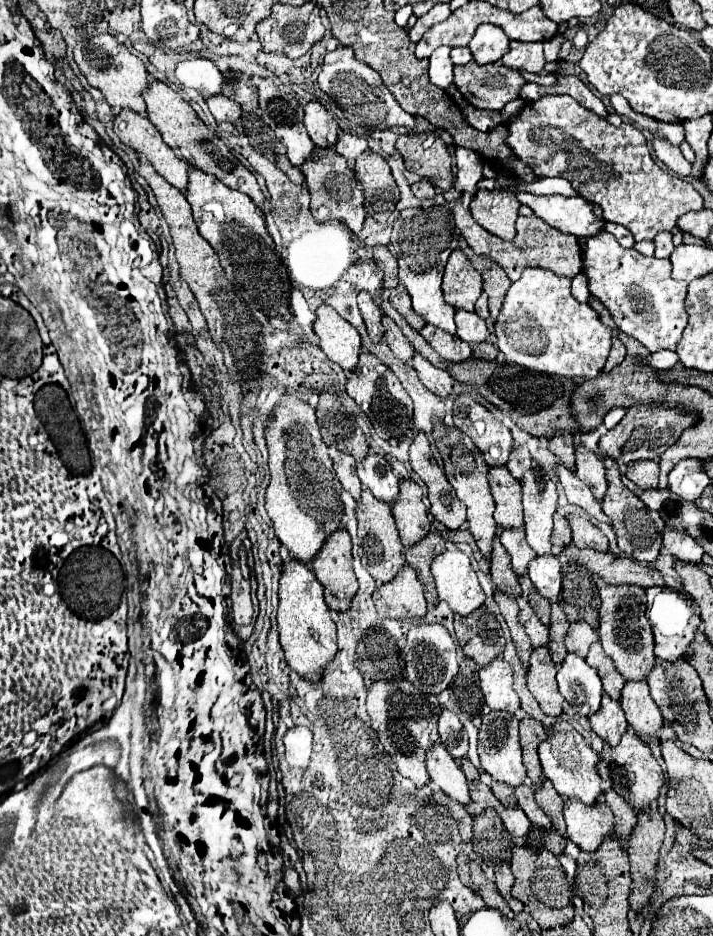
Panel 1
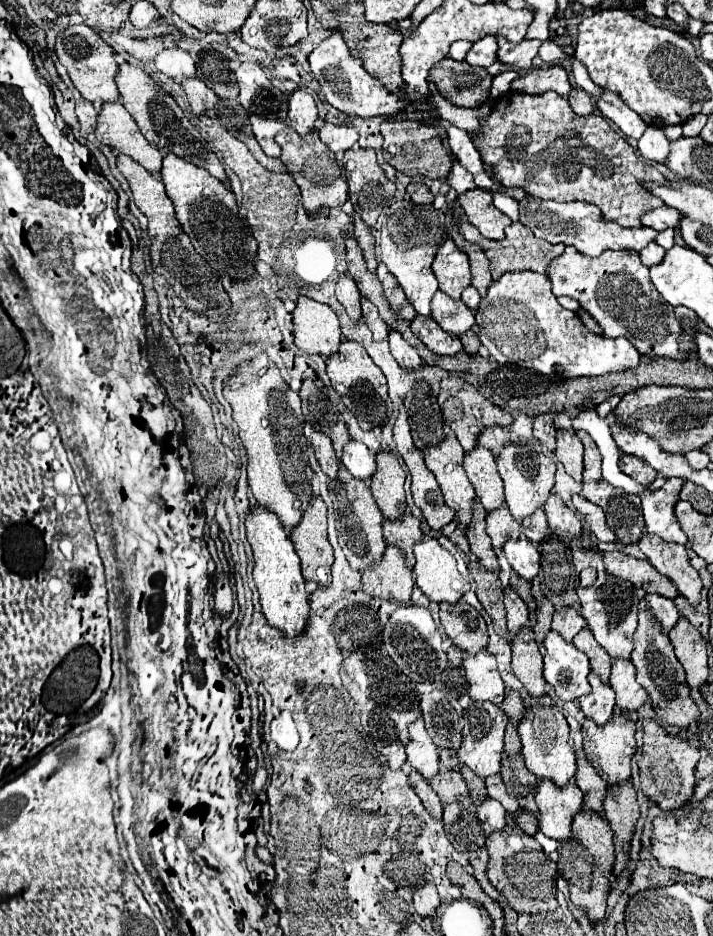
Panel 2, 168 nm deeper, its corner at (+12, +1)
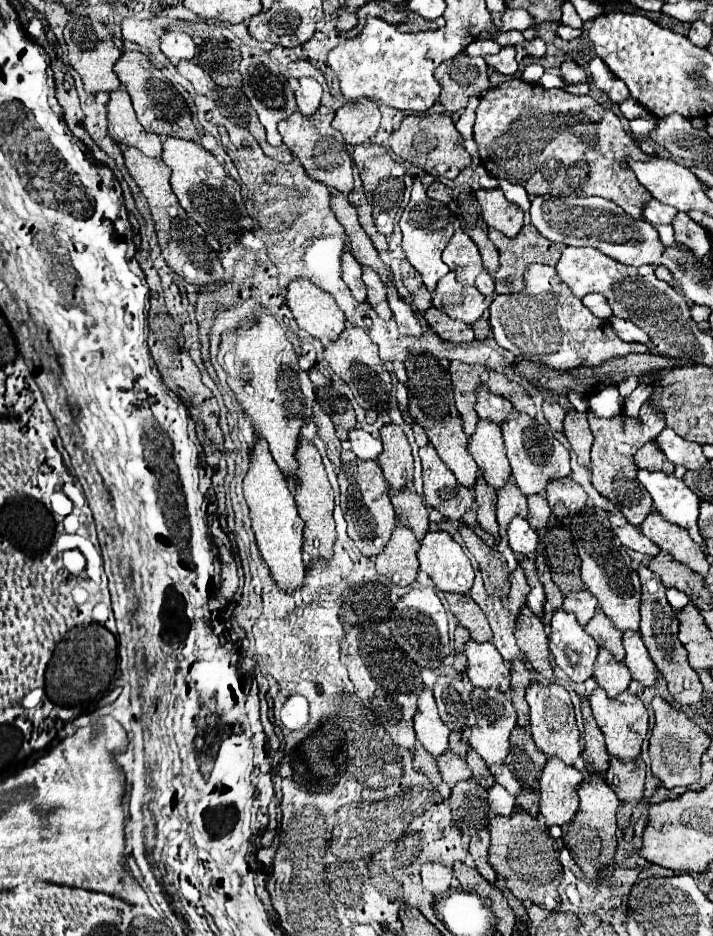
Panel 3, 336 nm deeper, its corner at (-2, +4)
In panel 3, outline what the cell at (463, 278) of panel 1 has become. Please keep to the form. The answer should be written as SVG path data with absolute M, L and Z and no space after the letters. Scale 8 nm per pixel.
M457 230L449 240L443 250L443 262L451 268L451 272L455 272L457 282L463 286L473 286L475 278L483 272L479 250L463 230Z

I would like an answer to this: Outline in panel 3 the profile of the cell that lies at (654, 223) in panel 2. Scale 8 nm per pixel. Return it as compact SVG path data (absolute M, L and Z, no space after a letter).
M651 200L645 206L643 214L645 214L647 222L651 222L653 226L659 226L659 224L673 224L673 218L677 216L677 210L673 206L661 204L659 200Z

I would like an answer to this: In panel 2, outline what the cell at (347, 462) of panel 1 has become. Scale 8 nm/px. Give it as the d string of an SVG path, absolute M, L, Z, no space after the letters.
M313 431L311 437L309 437L309 443L311 443L313 451L315 451L315 457L317 457L323 473L329 479L335 479L337 469L339 469L339 459L335 455L335 449L331 445L331 439L327 435L323 435L321 431Z

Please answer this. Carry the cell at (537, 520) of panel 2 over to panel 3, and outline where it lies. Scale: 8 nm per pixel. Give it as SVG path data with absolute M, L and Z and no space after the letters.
M529 496L529 524L535 530L541 530L549 524L549 516L551 516L551 508L547 504L547 500L543 496Z

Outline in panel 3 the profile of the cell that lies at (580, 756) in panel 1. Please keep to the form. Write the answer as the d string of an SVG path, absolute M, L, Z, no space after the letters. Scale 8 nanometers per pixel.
M531 682L525 698L531 710L531 734L537 748L547 758L561 758L567 766L573 766L575 760L581 756L581 748L579 748L579 728L575 724L569 692L559 684L541 686L539 682Z

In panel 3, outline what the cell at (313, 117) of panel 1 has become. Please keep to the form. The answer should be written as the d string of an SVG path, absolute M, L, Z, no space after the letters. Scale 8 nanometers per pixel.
M301 78L299 80L299 90L295 92L297 96L297 106L299 106L299 112L305 116L305 118L311 118L319 106L321 106L321 96L323 96L323 88L317 80L313 78Z

